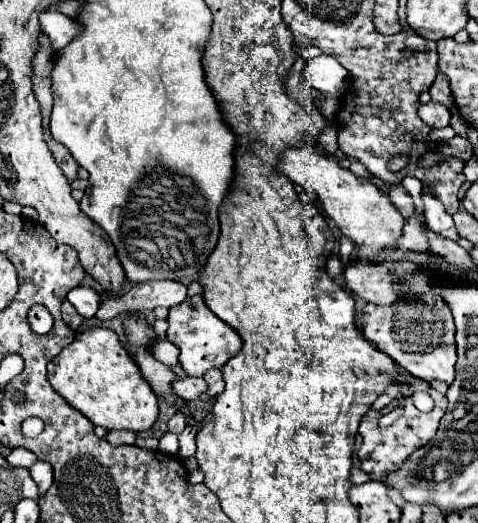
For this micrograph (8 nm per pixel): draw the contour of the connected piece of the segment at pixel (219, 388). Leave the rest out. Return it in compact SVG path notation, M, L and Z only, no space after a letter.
M212 368L204 374L204 380L208 384L208 392L202 396L202 400L208 400L208 398L214 398L218 396L220 392L224 392L224 380L222 380L222 372L218 368Z

